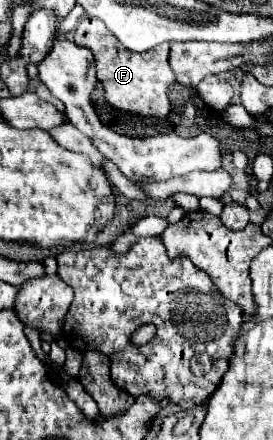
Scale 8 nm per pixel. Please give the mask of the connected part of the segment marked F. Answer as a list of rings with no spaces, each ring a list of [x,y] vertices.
[[[85,17],[77,25],[75,43],[93,51],[97,79],[103,83],[105,99],[115,109],[143,117],[167,117],[167,113],[171,111],[167,91],[169,85],[175,81],[175,75],[167,63],[169,43],[157,45],[145,53],[133,53],[129,49],[123,49],[119,39],[99,19],[91,19],[91,17]]]

